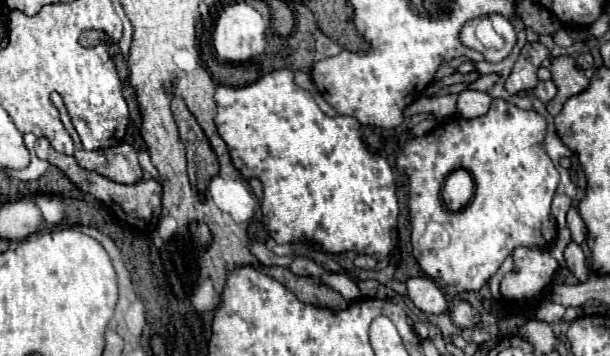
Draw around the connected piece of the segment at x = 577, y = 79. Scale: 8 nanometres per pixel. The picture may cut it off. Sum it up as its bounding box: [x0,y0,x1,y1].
[547,55,589,115]

